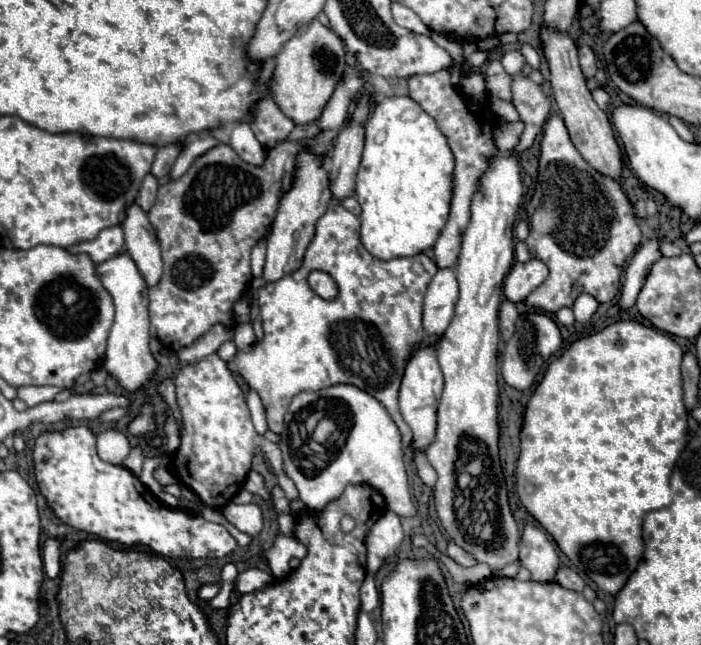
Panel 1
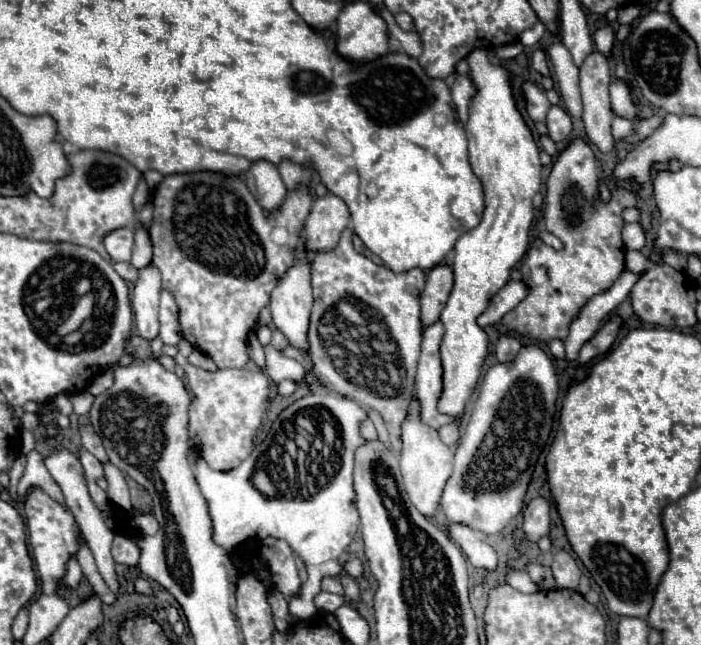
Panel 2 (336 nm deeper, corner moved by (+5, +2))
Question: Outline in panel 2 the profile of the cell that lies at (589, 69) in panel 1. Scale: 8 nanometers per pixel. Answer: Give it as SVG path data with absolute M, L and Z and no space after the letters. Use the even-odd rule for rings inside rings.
M591 52L581 66L579 82L585 132L589 142L595 144L599 152L609 152L615 146L615 140L611 136L611 120L615 114L609 102L609 80L611 66L607 58L599 52Z

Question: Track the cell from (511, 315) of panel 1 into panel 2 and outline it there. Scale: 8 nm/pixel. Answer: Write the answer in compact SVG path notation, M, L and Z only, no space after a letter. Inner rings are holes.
M501 336L495 346L497 362L513 362L513 358L517 356L519 350L521 350L519 340L515 340L513 336Z

